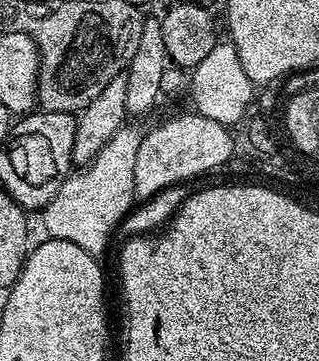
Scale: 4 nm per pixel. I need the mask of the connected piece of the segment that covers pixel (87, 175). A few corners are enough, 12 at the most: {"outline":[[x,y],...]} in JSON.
{"outline":[[121,127],[40,218],[102,257],[136,203],[143,132]]}

